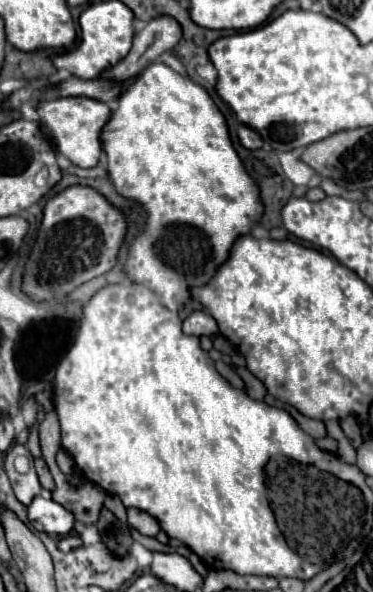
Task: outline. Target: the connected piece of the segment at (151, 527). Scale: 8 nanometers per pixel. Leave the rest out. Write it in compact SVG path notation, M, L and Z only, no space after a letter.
M130 507L128 509L128 523L138 529L142 535L148 535L148 537L156 537L158 531L160 531L160 523L158 519L154 519L152 515L140 511L140 509L134 509Z

